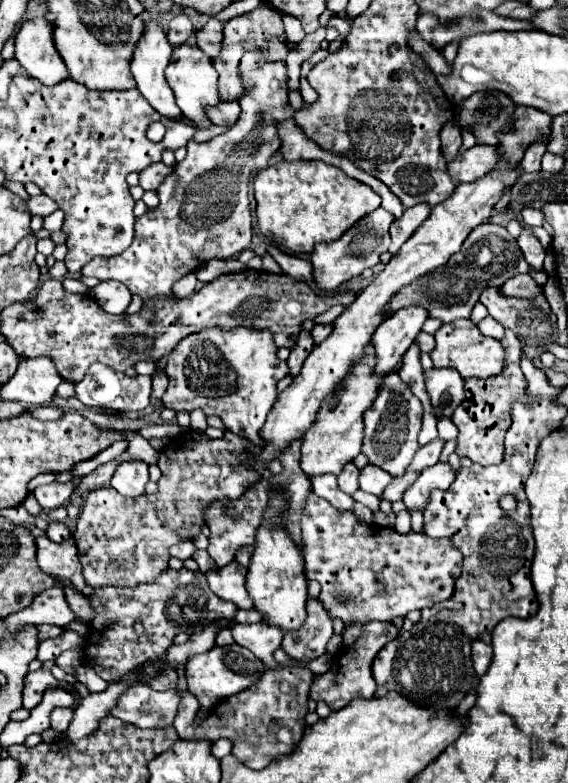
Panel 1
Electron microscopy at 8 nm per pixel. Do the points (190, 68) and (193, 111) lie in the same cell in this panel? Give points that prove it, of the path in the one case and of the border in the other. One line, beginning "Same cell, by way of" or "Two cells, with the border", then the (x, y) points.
Same cell, by way of (189, 90)

